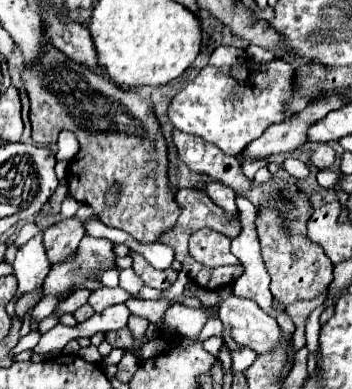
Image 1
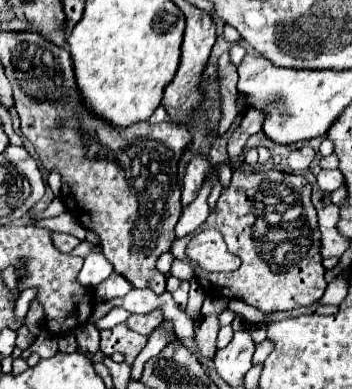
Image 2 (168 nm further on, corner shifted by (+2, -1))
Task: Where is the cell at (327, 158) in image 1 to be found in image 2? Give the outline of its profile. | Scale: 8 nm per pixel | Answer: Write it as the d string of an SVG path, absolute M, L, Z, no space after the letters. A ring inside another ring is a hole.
M298 147L298 149L294 149L290 155L288 155L288 165L290 165L290 169L294 171L294 173L300 173L300 171L304 171L304 169L308 169L310 167L310 163L314 161L314 157L316 157L316 151L312 149L312 147Z

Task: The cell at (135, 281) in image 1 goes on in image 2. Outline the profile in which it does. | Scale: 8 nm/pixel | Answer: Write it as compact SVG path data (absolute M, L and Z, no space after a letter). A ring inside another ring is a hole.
M112 273L108 279L104 279L96 289L94 289L94 295L96 299L100 301L108 301L112 297L122 297L126 295L128 291L132 289L132 285L118 273Z

